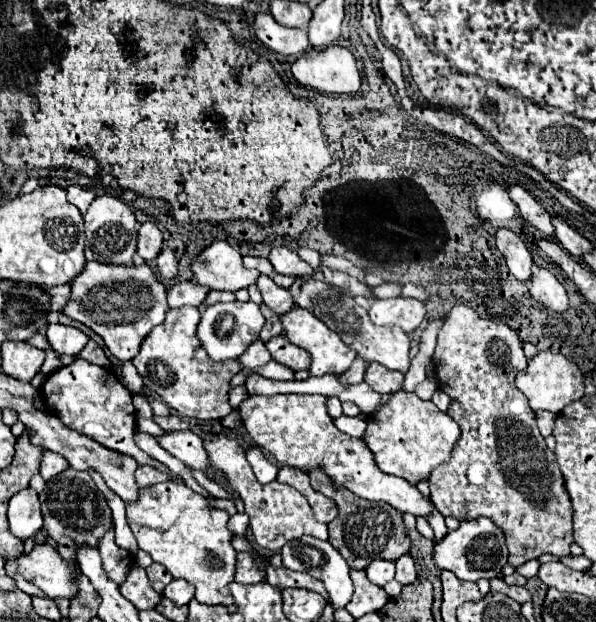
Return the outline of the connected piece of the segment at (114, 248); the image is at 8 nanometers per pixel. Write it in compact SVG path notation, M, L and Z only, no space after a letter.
M97 196L85 212L85 256L105 264L131 264L137 252L137 220L133 208L115 196Z

